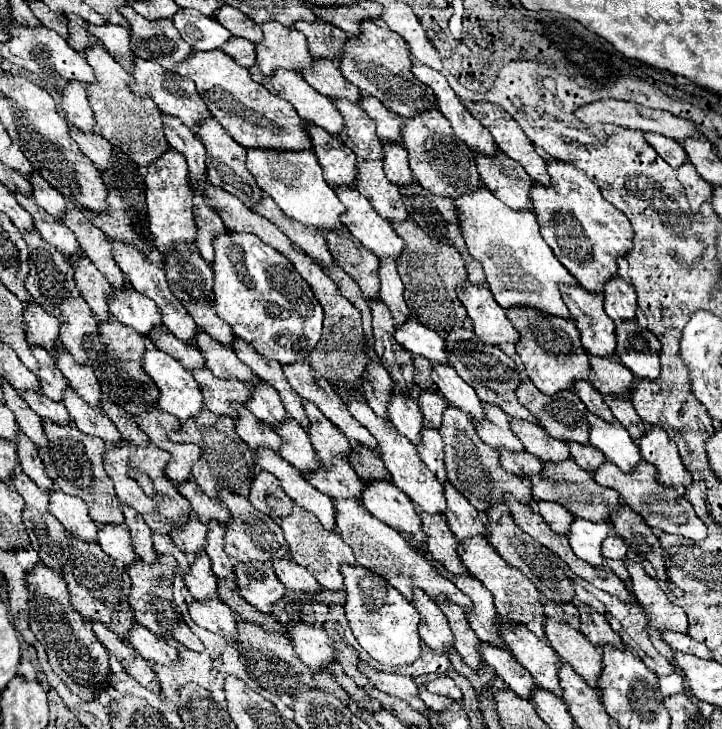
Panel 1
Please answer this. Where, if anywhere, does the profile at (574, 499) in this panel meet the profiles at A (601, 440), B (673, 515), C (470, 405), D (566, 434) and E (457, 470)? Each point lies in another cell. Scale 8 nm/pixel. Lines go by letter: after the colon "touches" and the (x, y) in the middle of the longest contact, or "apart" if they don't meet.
A: apart
B: touches (608, 487)
C: apart
D: apart
E: touches (531, 489)

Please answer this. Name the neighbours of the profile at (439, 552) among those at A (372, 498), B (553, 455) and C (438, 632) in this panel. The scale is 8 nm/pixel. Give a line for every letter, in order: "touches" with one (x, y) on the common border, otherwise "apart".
A: touches (423, 527)
B: apart
C: apart

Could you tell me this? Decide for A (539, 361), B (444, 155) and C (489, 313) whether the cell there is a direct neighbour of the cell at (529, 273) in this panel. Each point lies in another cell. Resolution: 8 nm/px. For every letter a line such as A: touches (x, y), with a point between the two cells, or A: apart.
A: touches (540, 311)
B: touches (468, 193)
C: touches (495, 299)

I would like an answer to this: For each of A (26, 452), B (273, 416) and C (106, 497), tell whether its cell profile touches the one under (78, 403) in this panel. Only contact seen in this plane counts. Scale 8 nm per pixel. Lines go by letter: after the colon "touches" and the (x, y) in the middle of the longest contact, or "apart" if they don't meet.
A: apart
B: apart
C: touches (88, 435)

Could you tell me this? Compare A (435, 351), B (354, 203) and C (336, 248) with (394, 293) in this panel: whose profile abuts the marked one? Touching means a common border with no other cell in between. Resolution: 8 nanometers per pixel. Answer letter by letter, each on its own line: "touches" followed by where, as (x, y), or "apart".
A: touches (404, 322)
B: touches (387, 259)
C: touches (379, 279)

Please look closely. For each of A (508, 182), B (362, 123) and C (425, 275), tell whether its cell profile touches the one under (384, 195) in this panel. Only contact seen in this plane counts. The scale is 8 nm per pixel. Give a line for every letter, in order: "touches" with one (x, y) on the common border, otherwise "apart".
A: apart
B: touches (370, 159)
C: touches (400, 220)

